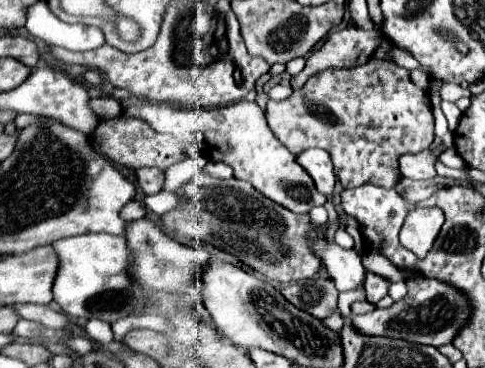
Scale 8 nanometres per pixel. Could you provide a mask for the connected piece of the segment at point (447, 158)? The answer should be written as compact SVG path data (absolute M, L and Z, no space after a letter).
M448 149L441 153L439 160L446 166L451 168L462 168L465 166L464 160L459 156L457 151L453 149Z

